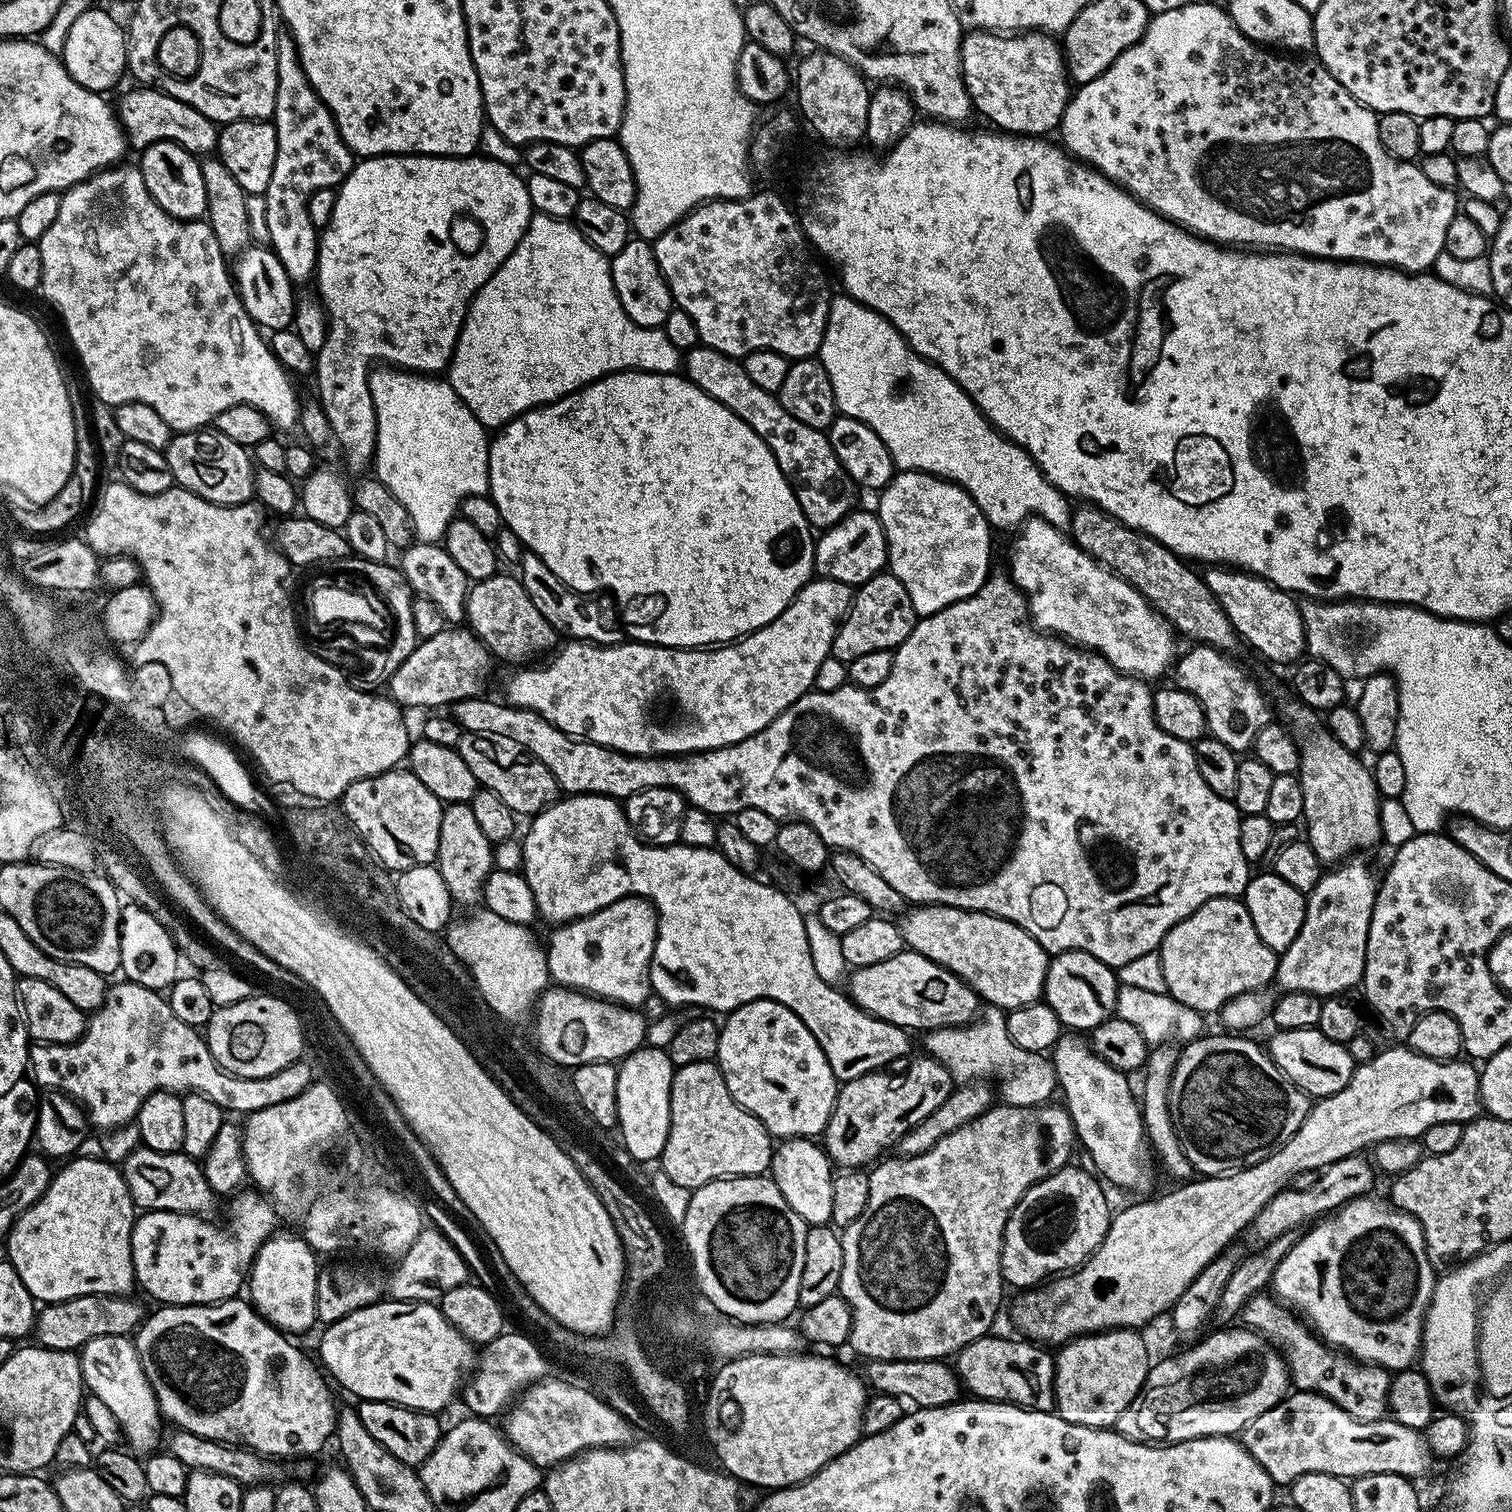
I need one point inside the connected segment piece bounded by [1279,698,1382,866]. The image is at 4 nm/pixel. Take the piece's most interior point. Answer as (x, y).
(1341, 803)

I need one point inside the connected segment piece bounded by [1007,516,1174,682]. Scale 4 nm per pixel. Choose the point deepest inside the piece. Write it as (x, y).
(1070, 595)

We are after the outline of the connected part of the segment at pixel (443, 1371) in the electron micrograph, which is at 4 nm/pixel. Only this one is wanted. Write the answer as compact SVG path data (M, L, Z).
M381 1298L362 1310L354 1310L354 1314L346 1314L346 1318L327 1325L323 1331L320 1336L323 1371L328 1371L346 1391L353 1392L357 1401L385 1400L391 1404L402 1404L413 1412L440 1414L455 1396L457 1399L464 1372L471 1373L474 1368L473 1345L458 1334L450 1322L446 1322L436 1302Z

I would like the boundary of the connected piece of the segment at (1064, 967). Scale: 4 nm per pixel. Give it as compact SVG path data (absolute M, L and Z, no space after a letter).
M1058 952L1049 959L1042 1000L1058 1014L1065 1029L1091 1030L1115 1013L1117 989L1117 973L1108 964L1098 962L1094 954Z

